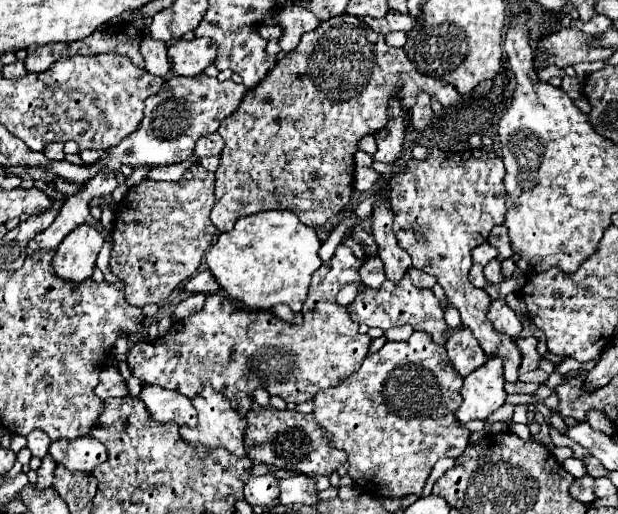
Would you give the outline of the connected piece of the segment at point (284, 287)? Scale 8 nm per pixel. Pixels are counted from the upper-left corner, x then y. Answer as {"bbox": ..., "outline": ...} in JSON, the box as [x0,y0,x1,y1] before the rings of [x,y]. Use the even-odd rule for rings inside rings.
{"bbox":[205,211,321,313],"outline":[[[265,211],[265,213],[255,213],[255,215],[237,219],[235,227],[229,233],[221,233],[217,237],[217,243],[211,245],[211,249],[205,255],[205,263],[209,265],[221,289],[233,301],[241,301],[251,309],[271,309],[277,303],[285,303],[295,313],[299,313],[307,299],[311,273],[317,267],[321,267],[321,259],[317,255],[319,247],[321,247],[321,241],[315,229],[303,225],[293,211]]]}

